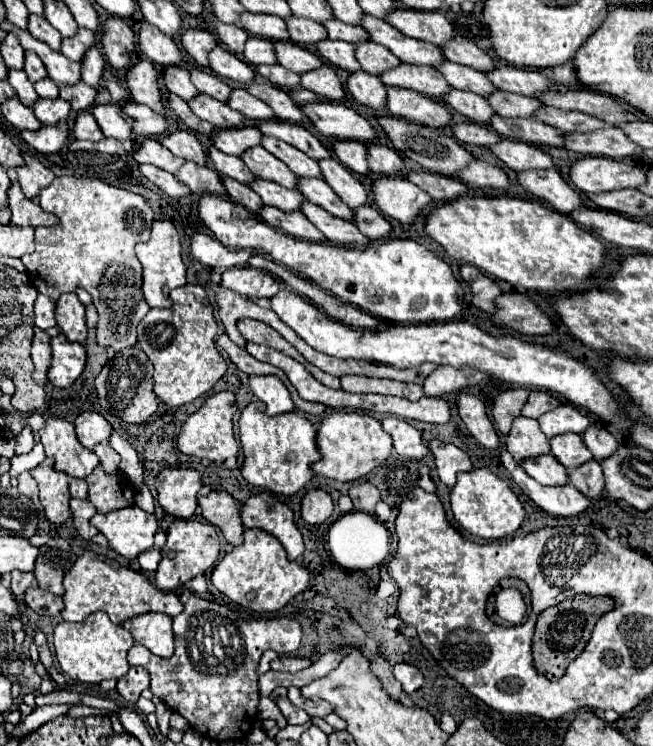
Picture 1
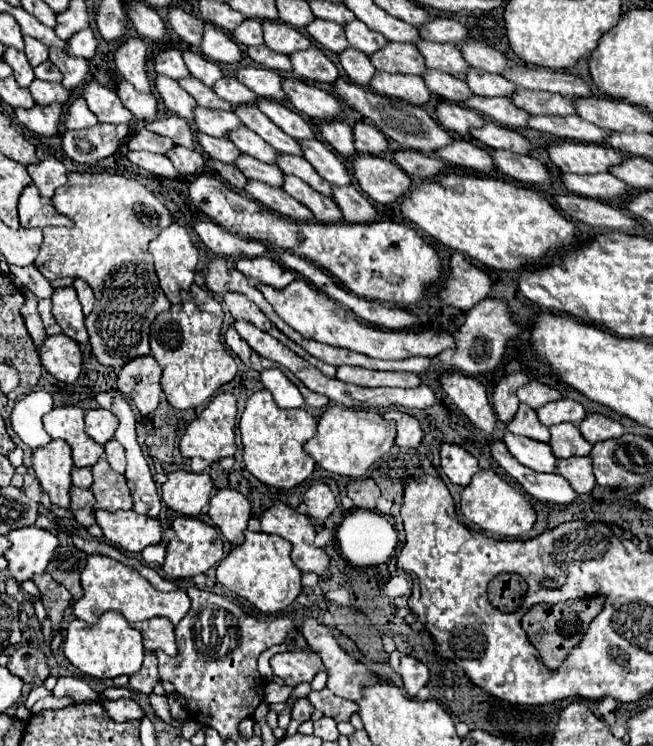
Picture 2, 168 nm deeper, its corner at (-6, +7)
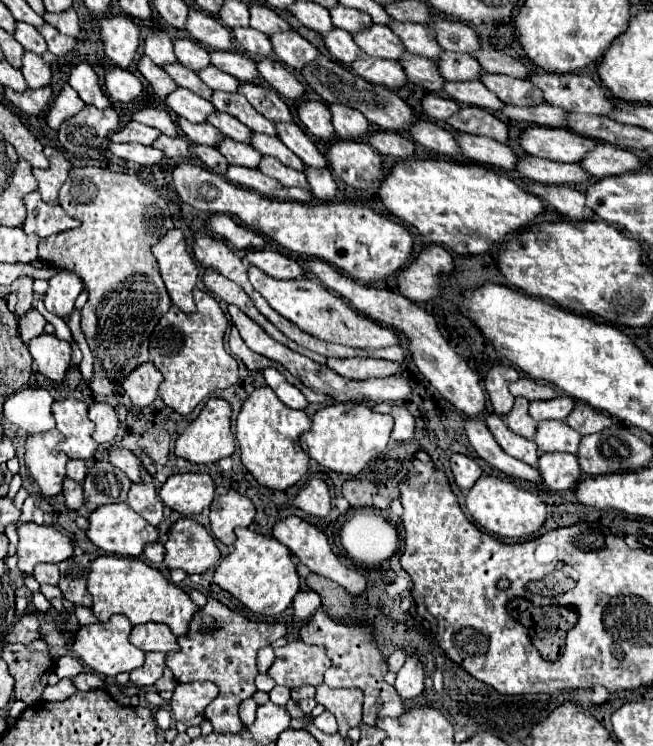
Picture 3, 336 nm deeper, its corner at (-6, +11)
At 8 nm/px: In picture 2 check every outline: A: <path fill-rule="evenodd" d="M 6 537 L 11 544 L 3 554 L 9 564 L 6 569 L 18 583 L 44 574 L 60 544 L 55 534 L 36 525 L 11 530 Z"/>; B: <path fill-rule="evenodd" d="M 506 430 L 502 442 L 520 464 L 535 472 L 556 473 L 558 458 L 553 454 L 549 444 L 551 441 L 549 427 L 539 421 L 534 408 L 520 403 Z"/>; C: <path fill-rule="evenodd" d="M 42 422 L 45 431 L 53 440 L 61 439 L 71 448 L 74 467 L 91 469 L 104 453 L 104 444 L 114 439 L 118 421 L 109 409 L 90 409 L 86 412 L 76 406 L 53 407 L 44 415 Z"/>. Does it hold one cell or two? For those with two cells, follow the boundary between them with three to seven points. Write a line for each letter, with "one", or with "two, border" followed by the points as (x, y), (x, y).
A: one
B: two, border (507, 431), (528, 437), (548, 443)
C: two, border (85, 412), (83, 416), (84, 431), (103, 445)

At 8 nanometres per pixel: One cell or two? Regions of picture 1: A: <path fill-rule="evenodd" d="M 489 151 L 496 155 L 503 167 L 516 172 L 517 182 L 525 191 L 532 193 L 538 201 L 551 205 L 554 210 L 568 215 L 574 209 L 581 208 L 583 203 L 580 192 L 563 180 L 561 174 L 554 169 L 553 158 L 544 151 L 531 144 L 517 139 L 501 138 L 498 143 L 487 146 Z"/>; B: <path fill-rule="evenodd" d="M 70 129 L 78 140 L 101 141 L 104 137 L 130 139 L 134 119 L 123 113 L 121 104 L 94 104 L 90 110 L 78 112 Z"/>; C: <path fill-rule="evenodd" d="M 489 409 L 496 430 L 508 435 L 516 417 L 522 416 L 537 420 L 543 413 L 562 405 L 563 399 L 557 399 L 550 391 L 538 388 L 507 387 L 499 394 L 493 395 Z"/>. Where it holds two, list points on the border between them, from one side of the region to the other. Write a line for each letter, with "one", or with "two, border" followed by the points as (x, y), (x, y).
A: two, border (553, 168), (532, 168), (516, 172)
B: two, border (90, 110), (90, 114), (104, 136)
C: two, border (530, 389), (520, 408), (521, 415)

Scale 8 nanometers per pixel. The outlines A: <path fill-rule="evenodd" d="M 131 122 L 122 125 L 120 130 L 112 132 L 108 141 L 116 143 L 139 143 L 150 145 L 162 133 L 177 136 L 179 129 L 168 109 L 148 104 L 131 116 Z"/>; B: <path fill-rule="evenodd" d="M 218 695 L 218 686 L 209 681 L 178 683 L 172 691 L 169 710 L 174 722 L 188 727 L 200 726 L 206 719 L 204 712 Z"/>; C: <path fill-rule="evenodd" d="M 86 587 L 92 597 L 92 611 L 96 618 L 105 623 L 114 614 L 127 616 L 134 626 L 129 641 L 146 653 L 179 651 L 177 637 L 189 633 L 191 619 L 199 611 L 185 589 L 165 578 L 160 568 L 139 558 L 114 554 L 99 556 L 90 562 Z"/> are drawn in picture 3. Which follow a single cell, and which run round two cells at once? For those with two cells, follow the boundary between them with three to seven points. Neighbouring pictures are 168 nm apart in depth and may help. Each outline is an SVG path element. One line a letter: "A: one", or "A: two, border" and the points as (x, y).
A: two, border (132, 121), (138, 121), (155, 127), (161, 133)
B: one
C: two, border (134, 626), (149, 621), (164, 623), (178, 636)

